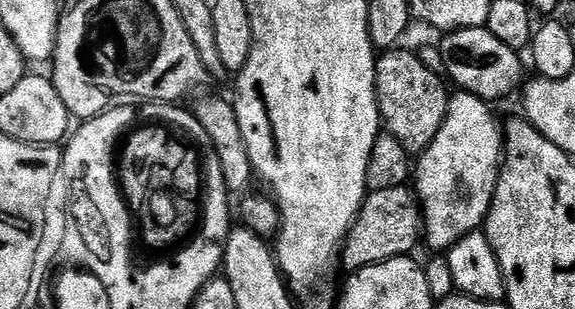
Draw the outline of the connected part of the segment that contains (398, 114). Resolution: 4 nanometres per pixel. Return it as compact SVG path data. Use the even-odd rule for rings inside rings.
M401 49L384 51L377 59L377 107L384 129L395 136L411 156L420 156L431 140L435 140L447 116L451 94L445 91L438 71L427 68L413 50Z

